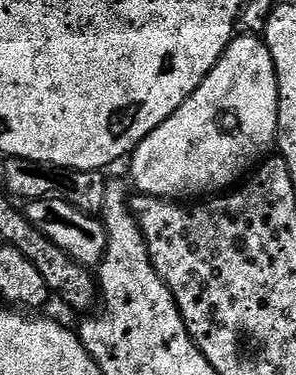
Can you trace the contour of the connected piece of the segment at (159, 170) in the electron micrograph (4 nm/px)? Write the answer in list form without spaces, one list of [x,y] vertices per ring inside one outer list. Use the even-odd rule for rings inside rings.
[[[234,36],[233,42],[223,51],[219,63],[215,63],[207,79],[199,83],[183,107],[179,107],[175,115],[155,127],[155,131],[151,131],[151,135],[143,138],[133,150],[128,162],[129,173],[133,176],[132,188],[137,193],[162,199],[209,199],[224,194],[232,190],[254,166],[270,156],[277,143],[278,119],[279,91],[271,51],[260,36]]]

